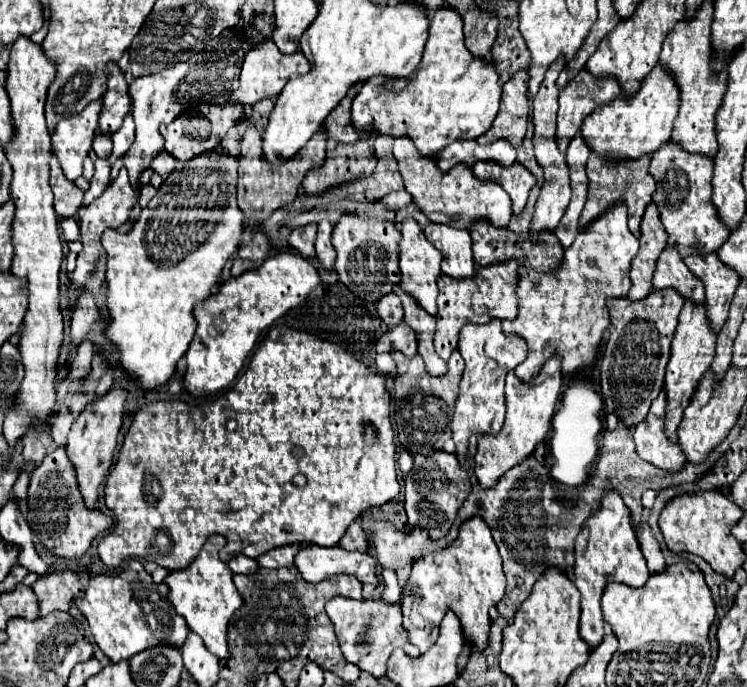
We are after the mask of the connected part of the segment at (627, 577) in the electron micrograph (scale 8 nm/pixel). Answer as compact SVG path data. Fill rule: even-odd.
M607 489L599 501L599 507L583 523L575 539L575 585L581 593L581 637L589 647L597 647L603 633L601 619L601 595L609 581L627 583L633 587L645 585L649 569L641 553L635 527L631 523L631 513L623 503L621 495L613 489Z

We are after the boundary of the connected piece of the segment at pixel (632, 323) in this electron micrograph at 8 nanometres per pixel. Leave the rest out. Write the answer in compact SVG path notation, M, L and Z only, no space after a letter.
M653 289L645 299L631 301L627 297L611 297L607 299L609 313L611 313L611 325L609 325L609 337L603 351L601 361L601 395L603 395L603 407L605 413L613 413L623 421L625 425L631 425L631 429L645 419L653 399L663 389L665 381L665 367L671 357L671 339L677 327L677 317L683 309L683 297L677 289Z

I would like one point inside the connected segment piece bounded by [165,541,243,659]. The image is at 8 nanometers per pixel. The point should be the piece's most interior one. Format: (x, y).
(203, 593)

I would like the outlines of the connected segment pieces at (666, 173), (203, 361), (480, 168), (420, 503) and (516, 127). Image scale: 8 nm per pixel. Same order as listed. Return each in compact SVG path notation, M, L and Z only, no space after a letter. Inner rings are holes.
M673 139L665 141L661 149L653 155L653 177L657 177L657 191L653 201L659 207L661 221L669 233L669 245L677 245L681 257L701 251L717 251L725 237L729 237L727 225L717 217L717 209L711 201L711 177L713 177L713 157L703 153L687 153Z
M275 253L257 269L241 277L231 277L219 285L217 299L213 293L205 305L197 305L199 327L187 349L187 371L183 377L187 391L201 397L229 387L255 347L261 331L289 309L297 307L317 285L321 285L321 275L313 263L295 253Z
M477 161L473 165L473 171L477 173L477 177L499 183L509 193L509 197L513 201L513 215L519 215L523 211L529 189L535 185L535 177L531 175L531 171L527 167L523 167L517 161L509 167L499 165L495 161Z
M433 449L427 455L417 453L413 457L413 469L405 477L405 511L409 517L409 525L425 527L431 539L443 537L453 525L457 509L461 507L469 491L471 469L459 463L457 453L447 453L445 449Z
M521 69L503 85L499 113L491 129L479 137L479 143L489 143L493 141L493 137L505 137L515 147L519 147L527 131L527 115L529 115L527 81L529 81L529 71Z

